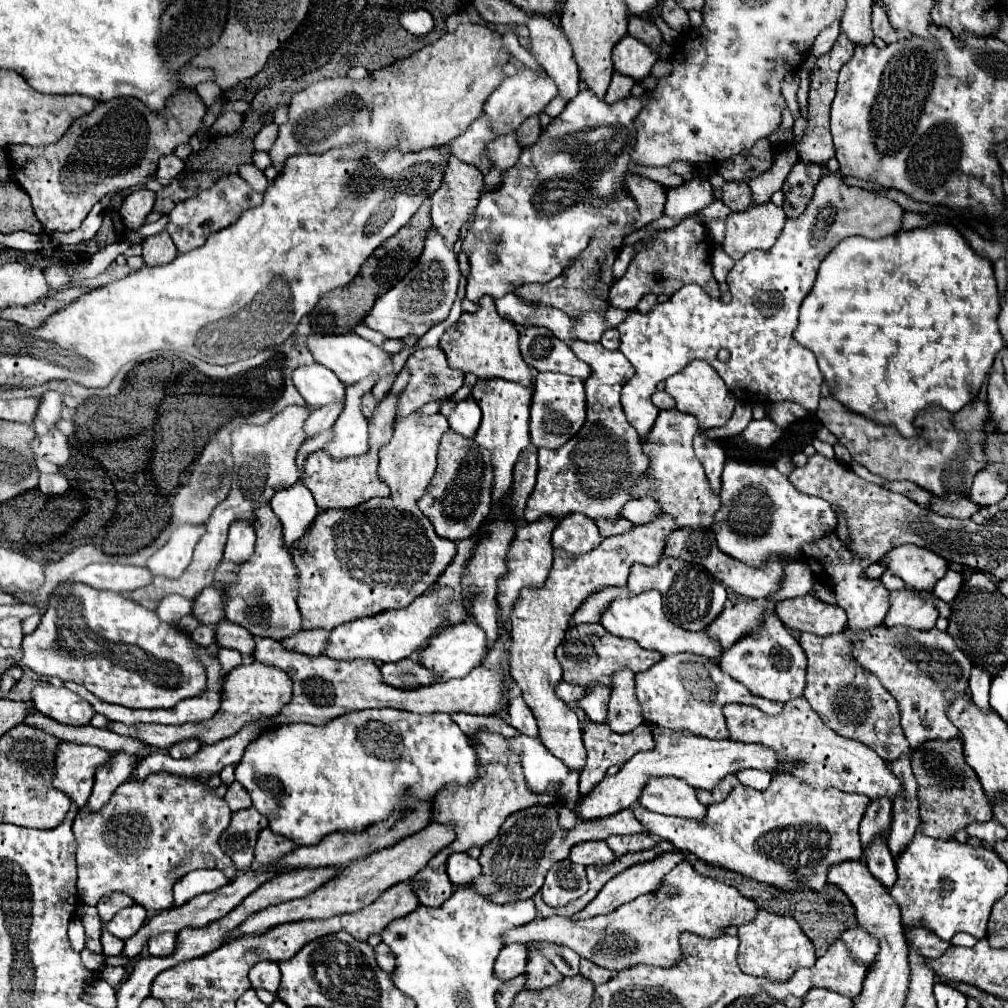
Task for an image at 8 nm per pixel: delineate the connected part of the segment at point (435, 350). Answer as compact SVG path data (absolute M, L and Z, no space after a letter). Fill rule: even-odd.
M418 347L408 357L404 367L410 369L410 379L408 379L408 385L404 387L404 391L398 397L398 415L400 417L406 417L406 415L414 413L416 409L420 409L422 405L426 405L430 401L438 401L438 399L454 395L464 383L464 373L460 373L458 369L448 367L444 351L440 347Z

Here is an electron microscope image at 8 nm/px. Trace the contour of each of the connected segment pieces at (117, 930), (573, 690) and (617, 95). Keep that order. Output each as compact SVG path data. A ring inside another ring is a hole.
M134 903L128 909L122 909L114 915L114 919L106 925L106 929L116 935L118 939L128 939L132 937L146 921L146 909L142 909L142 905Z
M560 681L560 683L556 685L556 695L558 695L562 701L566 701L568 705L572 705L572 703L580 701L580 697L584 697L584 689L582 689L580 685L572 685L572 683L568 683L568 681Z
M614 73L604 101L606 103L614 103L614 101L620 101L620 99L626 99L630 95L632 85L634 85L634 79L630 79L630 77L622 75L622 73Z

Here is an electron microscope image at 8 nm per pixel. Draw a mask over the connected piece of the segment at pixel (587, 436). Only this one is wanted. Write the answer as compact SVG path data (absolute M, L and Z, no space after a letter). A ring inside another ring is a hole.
M574 341L570 349L592 369L590 377L584 381L588 419L578 435L560 449L538 451L538 481L524 509L524 519L528 523L542 515L560 519L570 513L584 513L590 519L618 517L622 505L630 499L630 489L648 465L638 433L626 421L620 405L620 391L634 375L630 361L618 349L610 351L600 343L590 345L586 341Z

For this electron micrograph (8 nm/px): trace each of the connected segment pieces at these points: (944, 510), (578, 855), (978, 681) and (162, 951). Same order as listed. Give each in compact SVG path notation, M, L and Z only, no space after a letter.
M940 497L930 499L930 509L944 517L956 517L956 519L968 519L978 511L978 505L970 499L958 499L958 501L946 501Z
M586 841L586 843L578 843L572 847L568 859L572 863L578 863L578 865L594 865L594 867L602 867L602 865L608 865L614 861L614 851L608 849L608 845L604 841Z
M972 667L970 673L970 691L972 691L972 701L980 709L988 709L988 691L990 691L990 673L978 667Z
M166 931L166 933L160 933L148 941L148 951L154 957L164 957L164 955L172 953L174 945L176 945L176 933Z

